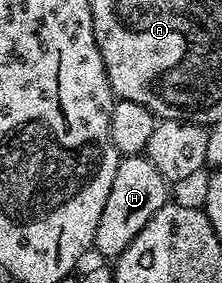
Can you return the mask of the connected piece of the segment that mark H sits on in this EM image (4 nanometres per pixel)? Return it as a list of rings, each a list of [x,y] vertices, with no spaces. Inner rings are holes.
[[[125,156],[118,161],[111,192],[107,192],[107,204],[103,204],[103,216],[99,216],[99,228],[95,228],[93,250],[101,253],[105,260],[115,260],[143,232],[147,220],[167,204],[167,183],[163,175],[144,156]]]

